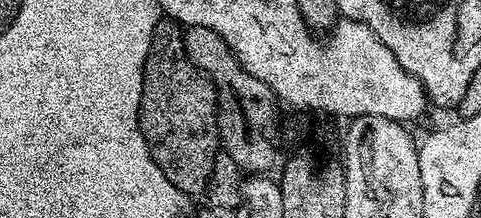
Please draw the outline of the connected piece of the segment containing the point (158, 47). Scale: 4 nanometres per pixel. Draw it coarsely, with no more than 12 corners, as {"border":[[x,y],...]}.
{"border":[[162,22],[138,125],[164,178],[201,197],[219,154],[218,92]]}

